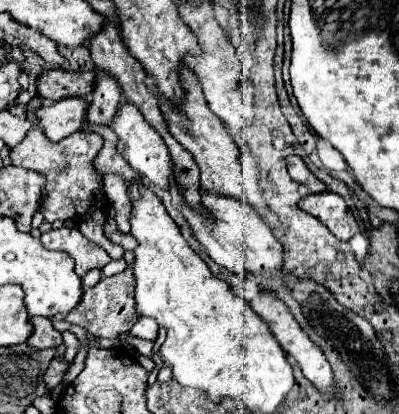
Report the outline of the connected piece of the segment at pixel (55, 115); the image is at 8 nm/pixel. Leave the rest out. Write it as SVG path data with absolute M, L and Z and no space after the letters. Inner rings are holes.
M67 97L49 107L41 107L37 117L41 121L43 133L51 141L61 141L77 131L81 131L85 119L85 111L89 109L89 101L81 97Z

